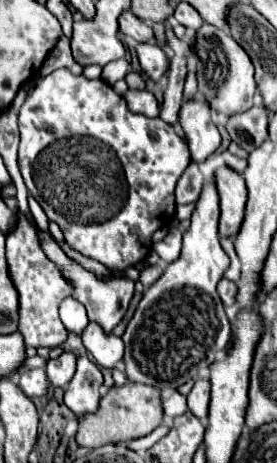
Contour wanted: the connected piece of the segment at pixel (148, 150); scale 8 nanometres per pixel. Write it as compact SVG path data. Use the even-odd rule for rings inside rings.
M59 68L59 70L51 72L49 76L41 78L39 84L35 86L35 90L27 96L25 104L19 110L19 130L21 130L21 144L19 144L19 170L21 170L21 176L23 176L23 180L25 180L27 188L29 188L29 194L41 204L47 218L51 222L59 224L59 228L65 234L67 244L71 248L79 250L81 254L85 254L89 258L95 258L95 260L99 260L105 266L115 268L115 270L125 270L125 268L135 266L137 262L145 260L147 254L151 252L151 234L157 228L167 226L175 218L175 184L177 184L179 176L183 174L183 170L189 166L187 144L177 134L175 126L163 122L161 118L147 118L143 114L131 112L127 102L123 100L123 96L115 94L113 88L107 82L103 82L103 80L87 80L85 76L73 76L73 74L69 74L69 70Z

